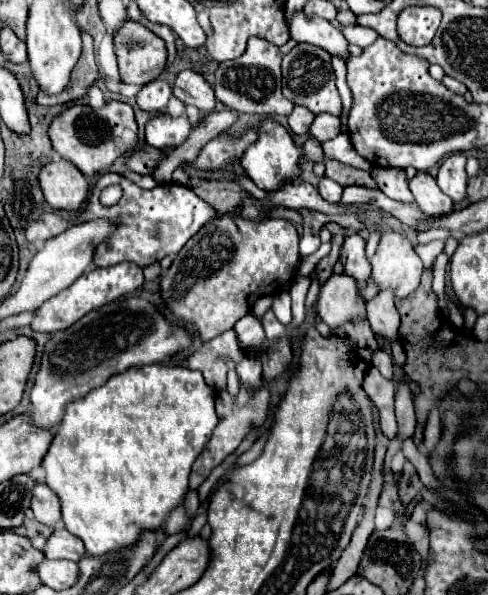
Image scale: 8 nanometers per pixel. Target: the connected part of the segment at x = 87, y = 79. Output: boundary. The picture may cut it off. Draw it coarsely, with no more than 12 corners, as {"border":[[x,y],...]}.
{"border":[[84,32],[82,56],[68,90],[58,96],[38,92],[40,106],[80,100],[100,80],[94,38]]}

